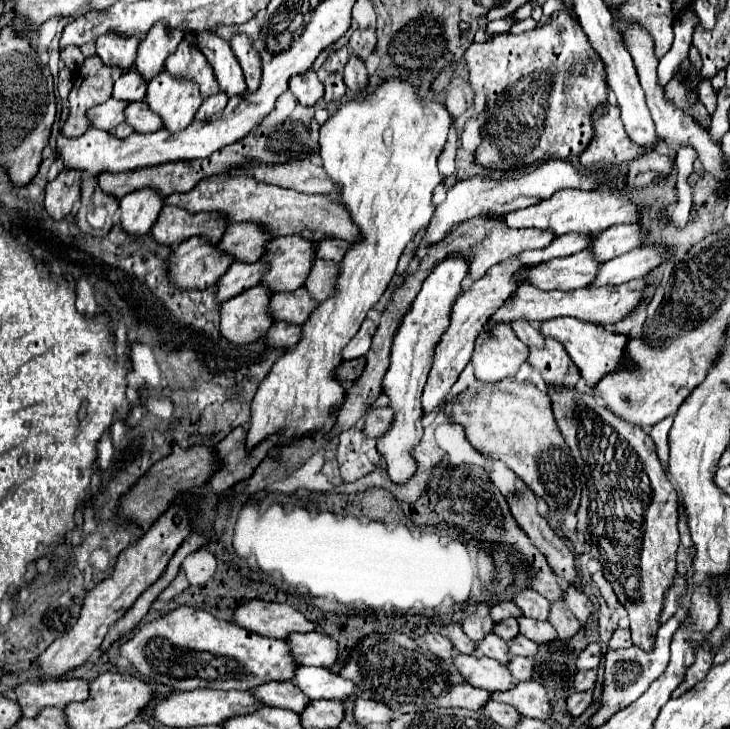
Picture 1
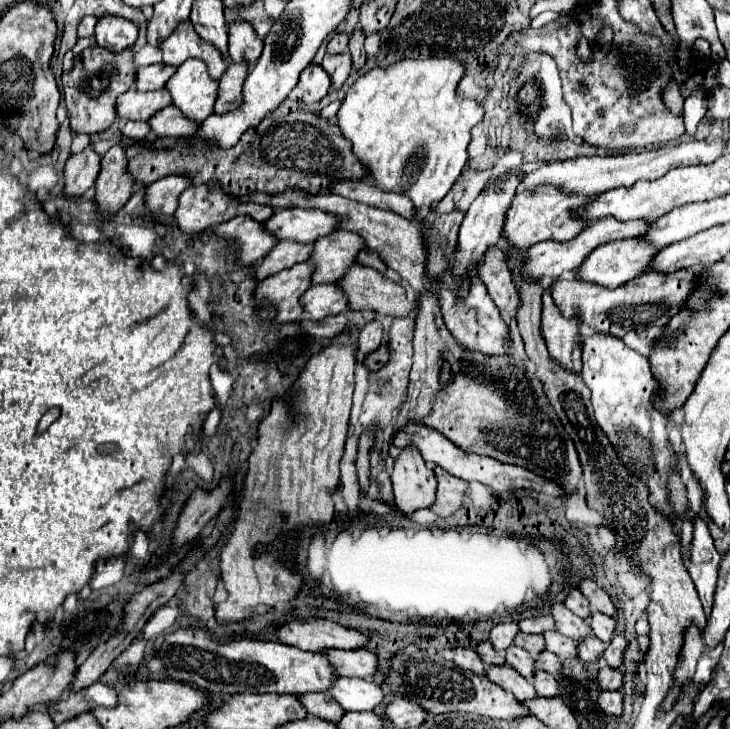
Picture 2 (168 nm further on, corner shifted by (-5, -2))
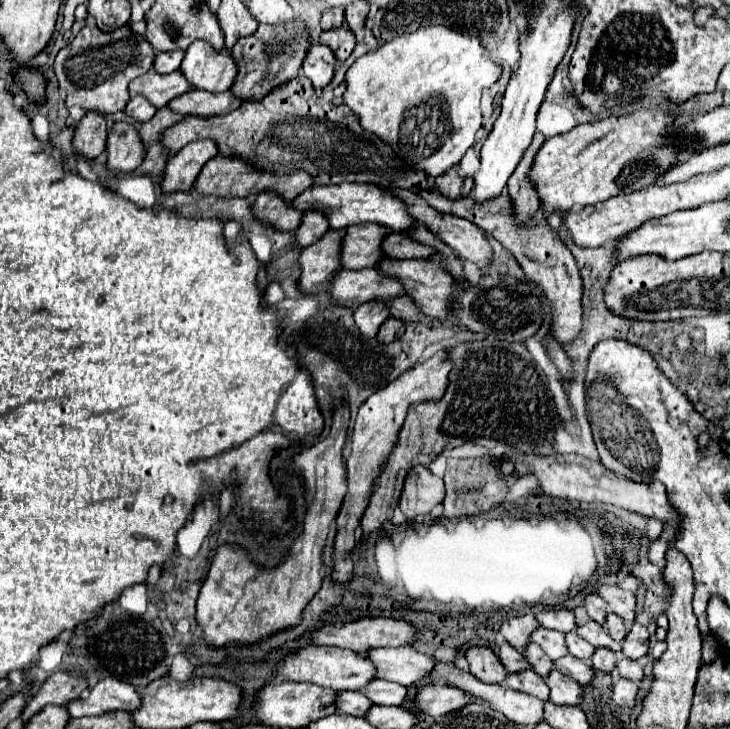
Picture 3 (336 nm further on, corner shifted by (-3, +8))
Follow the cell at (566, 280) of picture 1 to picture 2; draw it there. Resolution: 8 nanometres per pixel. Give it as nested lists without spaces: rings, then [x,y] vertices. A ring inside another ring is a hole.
[[[623,239],[623,241],[611,241],[605,245],[599,245],[577,269],[575,279],[585,281],[591,285],[599,285],[605,289],[615,289],[619,283],[627,283],[627,279],[633,279],[635,275],[643,273],[649,259],[657,253],[659,249],[651,247],[649,243],[639,243],[639,239]]]

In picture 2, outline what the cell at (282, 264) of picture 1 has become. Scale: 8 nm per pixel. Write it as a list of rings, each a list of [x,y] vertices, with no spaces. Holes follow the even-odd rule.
[[[341,229],[325,237],[317,237],[313,241],[313,251],[309,257],[309,261],[315,263],[315,271],[311,275],[313,285],[335,283],[339,277],[343,277],[361,247],[363,241],[355,233]]]

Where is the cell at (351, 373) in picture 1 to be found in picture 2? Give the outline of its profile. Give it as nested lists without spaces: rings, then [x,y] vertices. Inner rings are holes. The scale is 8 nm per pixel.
[[[385,343],[379,349],[375,349],[371,355],[367,355],[365,361],[363,361],[363,365],[365,365],[367,371],[379,371],[387,361],[389,361],[389,347]]]

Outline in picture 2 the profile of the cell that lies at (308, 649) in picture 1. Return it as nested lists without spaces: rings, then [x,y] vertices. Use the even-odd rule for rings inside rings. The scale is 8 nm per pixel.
[[[327,649],[321,653],[335,673],[367,679],[377,671],[377,657],[367,649]]]

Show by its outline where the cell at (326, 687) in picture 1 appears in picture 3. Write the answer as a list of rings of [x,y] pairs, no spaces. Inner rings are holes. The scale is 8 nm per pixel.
[[[385,679],[373,681],[373,685],[369,685],[369,689],[363,689],[363,693],[375,705],[395,705],[395,707],[399,707],[407,699],[407,687],[403,687],[399,683],[385,681]]]

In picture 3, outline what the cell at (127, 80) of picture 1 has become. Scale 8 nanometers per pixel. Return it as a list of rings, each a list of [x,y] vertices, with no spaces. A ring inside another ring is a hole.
[[[169,51],[169,53],[159,53],[155,59],[153,69],[157,73],[173,73],[179,69],[181,61],[185,57],[185,51]]]

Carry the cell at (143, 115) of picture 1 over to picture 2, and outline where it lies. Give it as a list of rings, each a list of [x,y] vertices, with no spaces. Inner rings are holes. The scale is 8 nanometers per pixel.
[[[173,105],[157,111],[147,123],[157,137],[183,137],[195,131],[197,127],[197,123],[187,121],[187,117],[181,111],[177,111]]]

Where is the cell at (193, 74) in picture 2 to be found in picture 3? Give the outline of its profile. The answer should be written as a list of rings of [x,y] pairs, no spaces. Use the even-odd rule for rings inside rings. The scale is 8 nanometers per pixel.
[[[199,39],[185,51],[181,71],[193,87],[217,93],[231,89],[237,77],[237,63],[229,51],[215,51],[207,41]]]

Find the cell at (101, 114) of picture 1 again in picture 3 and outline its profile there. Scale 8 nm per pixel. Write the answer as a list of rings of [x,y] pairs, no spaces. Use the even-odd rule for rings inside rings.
[[[149,71],[131,81],[131,95],[145,95],[155,107],[165,107],[171,99],[191,91],[193,85],[185,79],[181,71],[173,71],[167,75],[159,75],[157,71]]]

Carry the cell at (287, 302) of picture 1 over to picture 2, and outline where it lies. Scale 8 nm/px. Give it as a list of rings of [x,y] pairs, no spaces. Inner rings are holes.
[[[313,285],[301,297],[301,307],[313,321],[319,321],[345,311],[347,301],[337,285]]]

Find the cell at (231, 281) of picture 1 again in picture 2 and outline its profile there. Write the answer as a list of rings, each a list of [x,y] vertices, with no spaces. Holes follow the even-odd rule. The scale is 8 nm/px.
[[[279,241],[267,255],[261,263],[255,265],[255,273],[253,273],[253,279],[255,281],[261,281],[269,275],[275,275],[283,269],[289,269],[293,267],[295,263],[301,263],[301,261],[307,261],[309,259],[309,253],[311,253],[311,243],[305,243],[305,245],[299,245],[299,243],[283,243]]]

